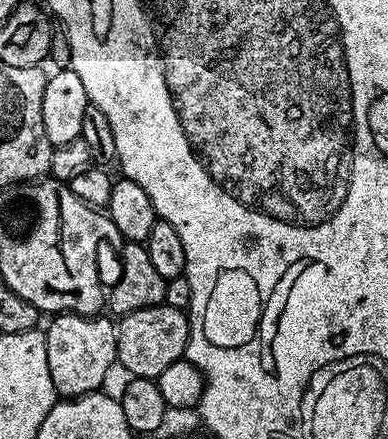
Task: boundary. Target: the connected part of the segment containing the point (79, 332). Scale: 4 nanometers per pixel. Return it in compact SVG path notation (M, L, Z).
M63 312L55 315L50 325L44 328L46 345L48 346L48 374L52 374L54 391L59 397L73 398L86 396L90 392L99 391L118 358L118 334L113 319L105 320L105 315L77 316L75 312Z

